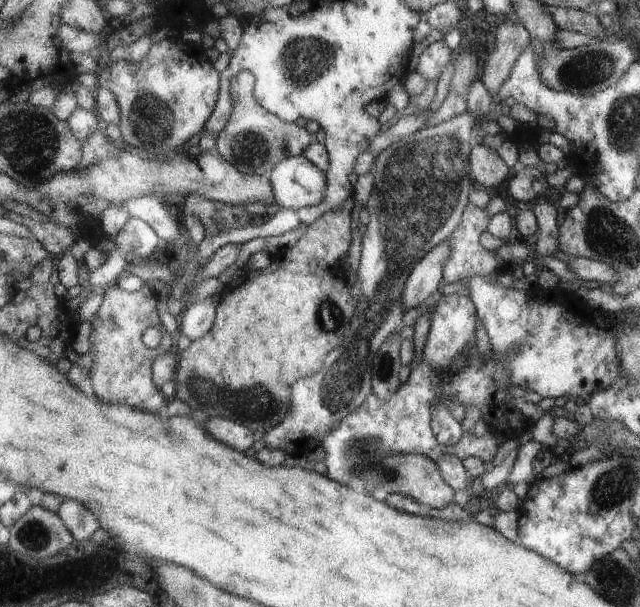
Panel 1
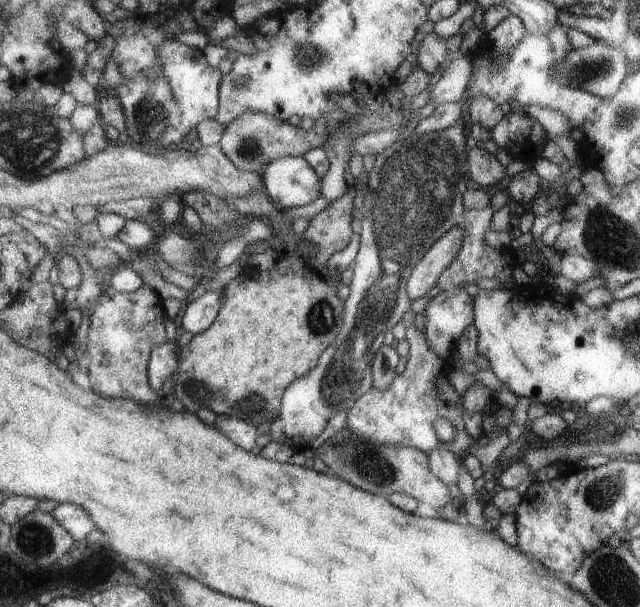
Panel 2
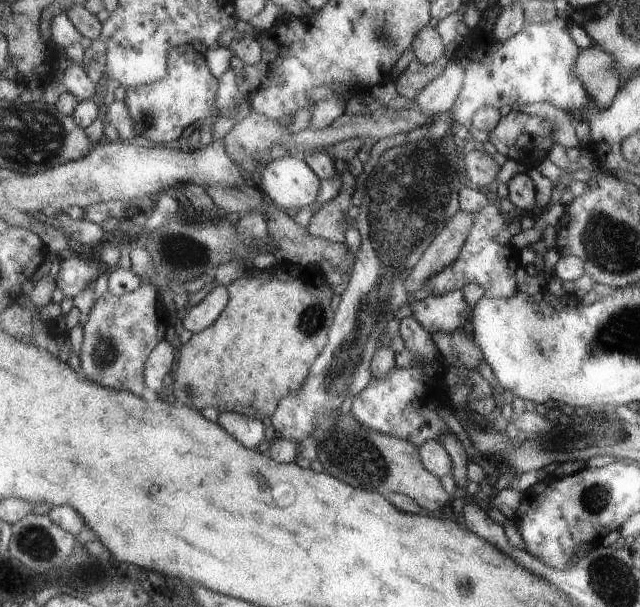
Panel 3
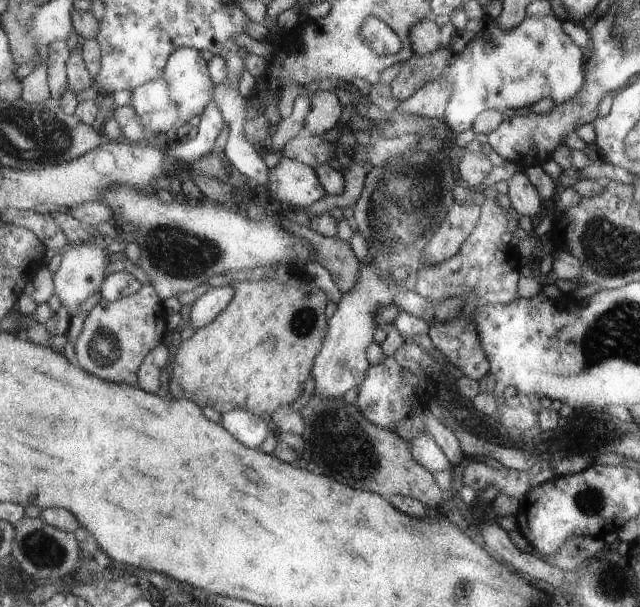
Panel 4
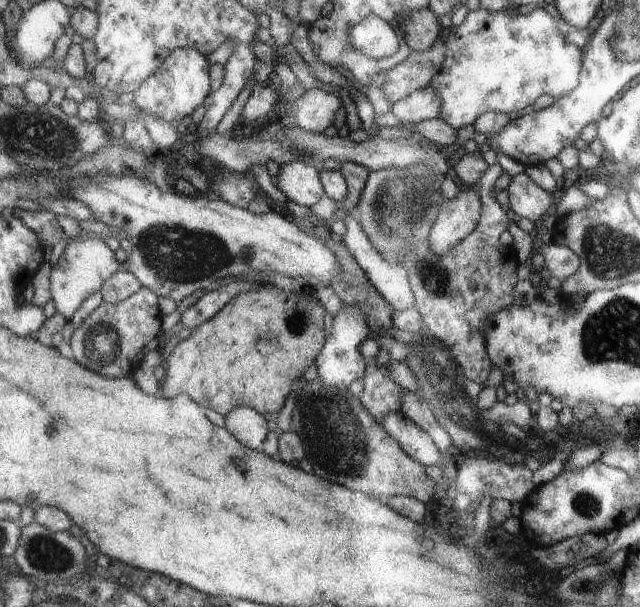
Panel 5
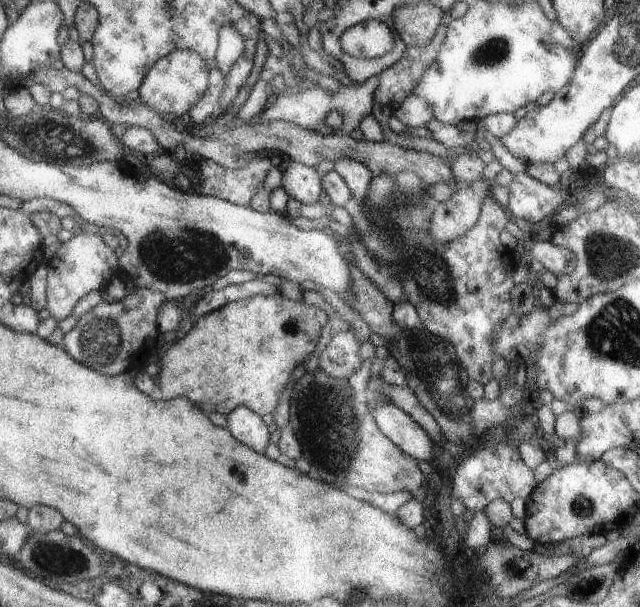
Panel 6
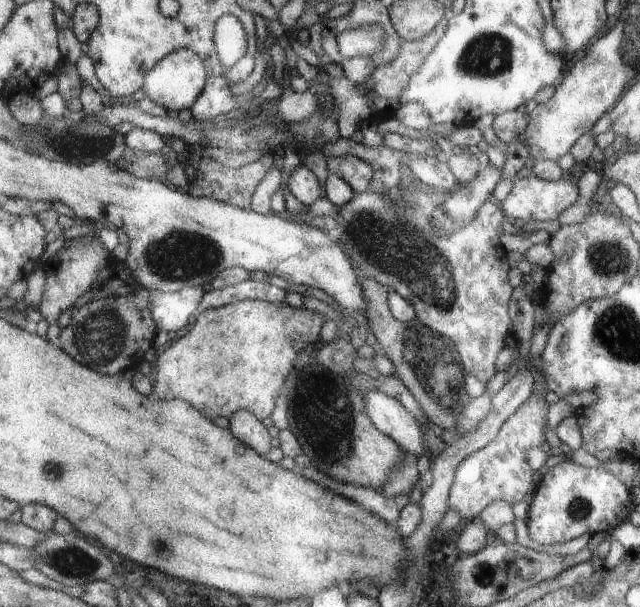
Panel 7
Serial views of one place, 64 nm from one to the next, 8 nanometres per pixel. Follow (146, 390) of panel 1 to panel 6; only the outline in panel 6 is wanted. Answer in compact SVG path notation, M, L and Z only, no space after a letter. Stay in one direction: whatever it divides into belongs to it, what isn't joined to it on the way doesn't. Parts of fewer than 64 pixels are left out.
M137 288L131 296L127 296L121 302L103 300L99 306L95 306L77 320L75 328L63 336L63 344L75 360L87 364L97 372L105 372L111 376L131 370L133 366L145 364L145 360L151 358L151 352L159 350L159 312L165 300L169 300L165 294L147 288Z

